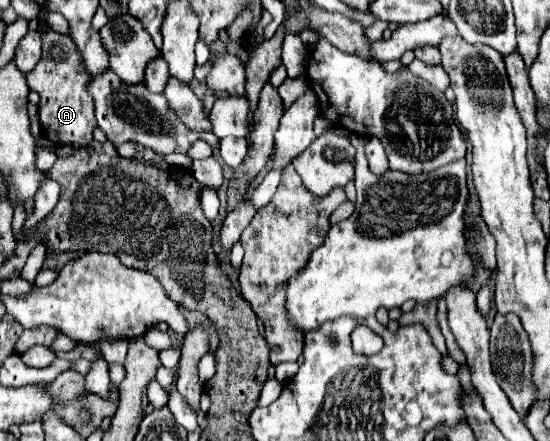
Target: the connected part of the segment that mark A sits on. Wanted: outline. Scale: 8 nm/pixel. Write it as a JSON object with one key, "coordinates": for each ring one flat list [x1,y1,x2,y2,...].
{"coordinates":[[50,25,42,27,42,59,26,75,30,89,40,93,38,109,40,109,42,131,56,145,80,145,80,147,90,145,94,141,92,131,96,127,94,101,86,91,90,73,86,73,84,69,80,71,80,57,76,57,76,53,72,53,72,55,68,53,68,57,64,57,64,61,54,61,50,57,52,43,64,45,64,49,72,47,72,39,68,35,54,31]]}

